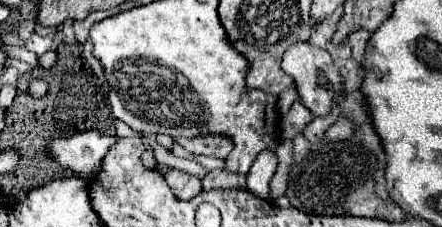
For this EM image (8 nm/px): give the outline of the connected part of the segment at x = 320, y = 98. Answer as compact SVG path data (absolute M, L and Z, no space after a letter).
M298 42L288 46L288 50L284 52L282 58L282 70L294 80L296 84L296 92L302 100L302 104L314 114L314 116L326 116L330 112L332 106L332 96L334 92L340 94L342 88L342 80L338 70L332 64L332 58L326 50L310 44L310 42Z

